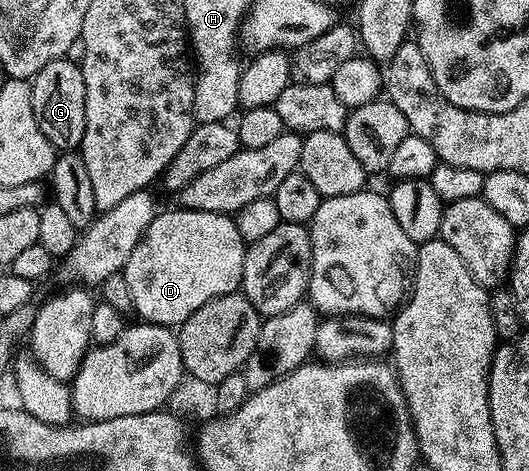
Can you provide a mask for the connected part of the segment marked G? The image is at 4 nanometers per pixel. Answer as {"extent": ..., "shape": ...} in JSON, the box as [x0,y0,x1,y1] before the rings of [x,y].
{"extent":[30,58,86,150],"shape":[[[65,58],[46,62],[46,66],[38,70],[30,83],[34,118],[38,118],[42,134],[46,134],[46,138],[50,138],[50,142],[58,150],[79,149],[82,134],[86,130],[86,82],[82,78],[80,65]]]}

